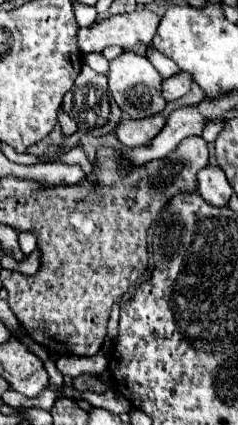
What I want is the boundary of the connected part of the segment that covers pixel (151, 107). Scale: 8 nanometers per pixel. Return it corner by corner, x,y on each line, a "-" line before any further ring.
126,51
120,57
116,57
114,61
110,61
108,85
110,85
112,97
118,103
118,107
122,109
122,113
126,113
132,119
144,119
144,117
150,117
150,115
156,115
156,113
164,111
166,101
160,93
162,77
144,55

